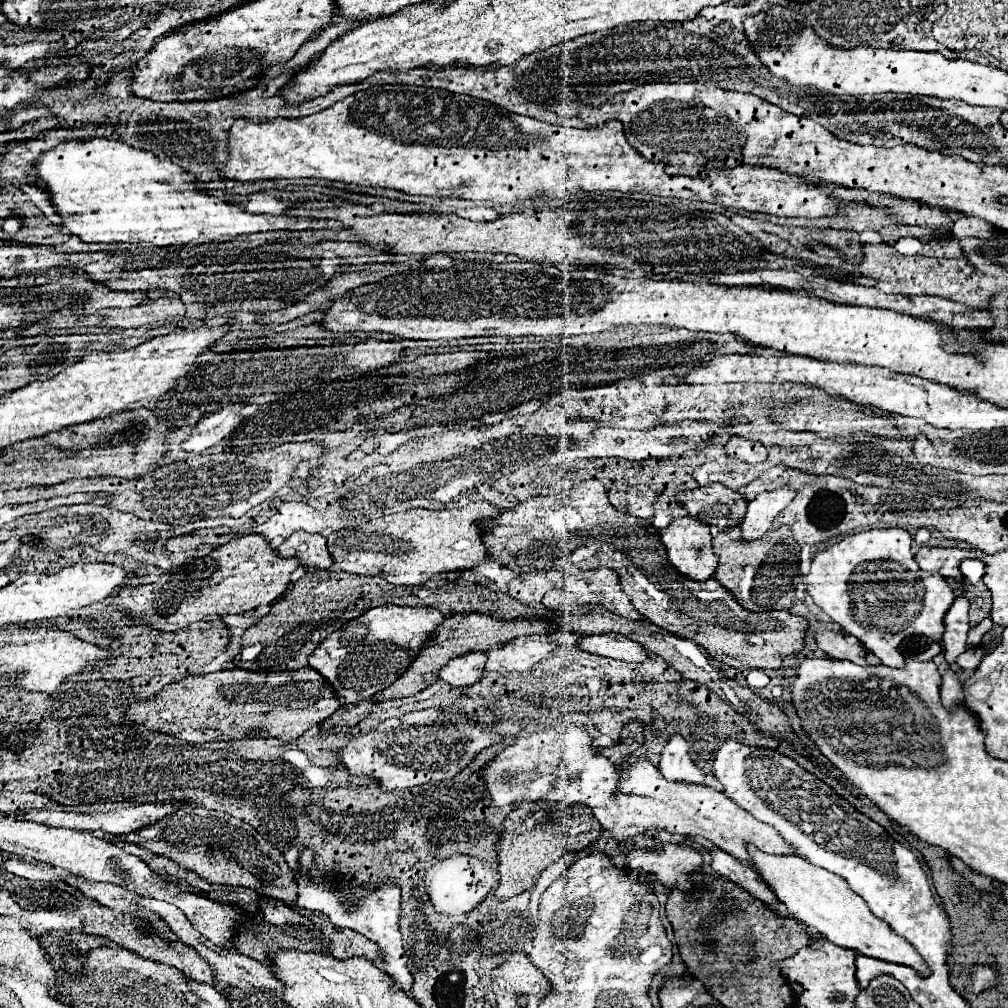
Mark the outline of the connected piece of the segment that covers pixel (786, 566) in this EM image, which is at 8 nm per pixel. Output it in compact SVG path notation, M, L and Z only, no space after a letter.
M780 526L770 530L762 540L742 544L732 530L720 532L712 540L714 554L718 556L718 568L714 580L718 580L728 592L734 594L738 604L750 612L788 610L794 602L796 586L802 582L800 576L800 546L792 540L790 528Z

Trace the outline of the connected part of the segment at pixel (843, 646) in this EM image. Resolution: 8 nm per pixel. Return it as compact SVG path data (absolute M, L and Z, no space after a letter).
M824 630L824 632L820 632L820 634L816 636L816 642L818 642L818 648L824 650L830 658L850 660L850 662L854 662L854 664L868 666L868 664L866 664L866 652L862 650L862 646L848 642L846 636L840 636L840 634L836 634L836 632Z

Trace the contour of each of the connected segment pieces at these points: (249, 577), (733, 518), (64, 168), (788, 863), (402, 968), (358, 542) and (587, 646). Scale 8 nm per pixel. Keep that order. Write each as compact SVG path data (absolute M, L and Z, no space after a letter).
M250 534L230 540L208 556L160 576L154 584L138 588L124 586L108 608L126 614L132 618L132 624L150 626L160 632L176 632L212 614L242 614L262 604L272 604L288 590L290 574L296 568L298 560L280 558L260 534Z
M718 482L690 492L680 492L676 496L676 502L686 508L688 516L704 524L718 526L720 530L738 526L742 522L742 516L746 514L748 504L738 492Z
M106 138L62 142L62 146L38 158L36 170L62 218L62 226L70 234L80 236L82 242L150 242L158 248L170 248L254 232L344 228L336 220L248 214L228 200L214 198L206 188L196 184L192 172L182 170L178 164Z
M750 846L750 856L754 860L754 870L766 880L766 884L770 884L770 888L774 888L774 894L780 902L786 904L788 912L808 928L814 928L832 944L856 950L870 958L910 966L918 970L920 976L930 974L926 962L922 960L922 956L918 956L914 946L908 944L908 940L904 940L902 936L894 934L884 920L876 918L870 912L868 904L856 892L852 892L852 888L848 888L842 876L814 866L800 856L766 854L754 846Z
M304 850L300 856L300 876L296 878L298 884L298 900L296 906L298 908L290 908L286 904L278 904L278 900L266 900L266 896L262 896L262 912L266 912L266 922L274 924L274 926L286 926L286 924L306 924L308 928L314 928L314 924L308 922L308 918L304 914L318 910L322 914L326 914L330 918L330 922L338 928L350 928L362 936L366 936L368 940L372 940L374 944L378 944L380 954L382 954L382 962L384 962L384 974L390 978L390 982L394 984L394 990L402 990L406 994L410 994L410 988L414 984L414 978L406 966L406 952L402 948L402 940L400 940L400 930L398 930L398 916L400 916L400 888L394 884L384 884L382 888L348 888L346 884L338 886L328 886L324 884L314 884L308 878L308 868L312 868L312 852Z
M472 502L458 510L426 510L426 518L418 526L418 510L408 510L366 522L358 528L336 530L326 540L332 560L344 572L380 576L390 584L414 586L438 572L468 570L476 562L486 560L486 546L482 544L476 518L490 518L496 514L498 510L492 504Z
M594 634L594 636L582 636L578 642L578 648L600 654L614 660L624 662L644 662L650 652L646 652L638 642L622 636L622 634Z

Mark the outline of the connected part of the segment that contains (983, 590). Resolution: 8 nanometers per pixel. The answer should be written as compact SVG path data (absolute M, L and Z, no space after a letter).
M964 582L962 588L964 588L966 598L970 600L970 626L976 626L990 612L990 606L992 606L990 590L982 582L978 582L978 584Z

